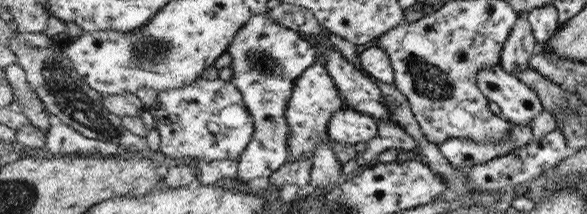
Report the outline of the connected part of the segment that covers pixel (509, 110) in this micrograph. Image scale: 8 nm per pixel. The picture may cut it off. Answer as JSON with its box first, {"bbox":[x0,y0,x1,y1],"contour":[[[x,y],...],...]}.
{"bbox":[477,65,543,124],"contour":[[[501,65],[483,68],[477,74],[478,86],[501,108],[504,119],[513,124],[530,124],[543,107],[538,95],[514,74],[508,74]]]}

